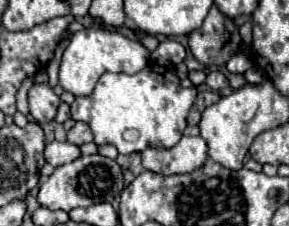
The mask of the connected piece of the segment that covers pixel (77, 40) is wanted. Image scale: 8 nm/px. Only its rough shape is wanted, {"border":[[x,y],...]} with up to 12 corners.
{"border":[[118,29],[76,31],[60,87],[90,95],[98,79],[138,73],[150,51]]}

